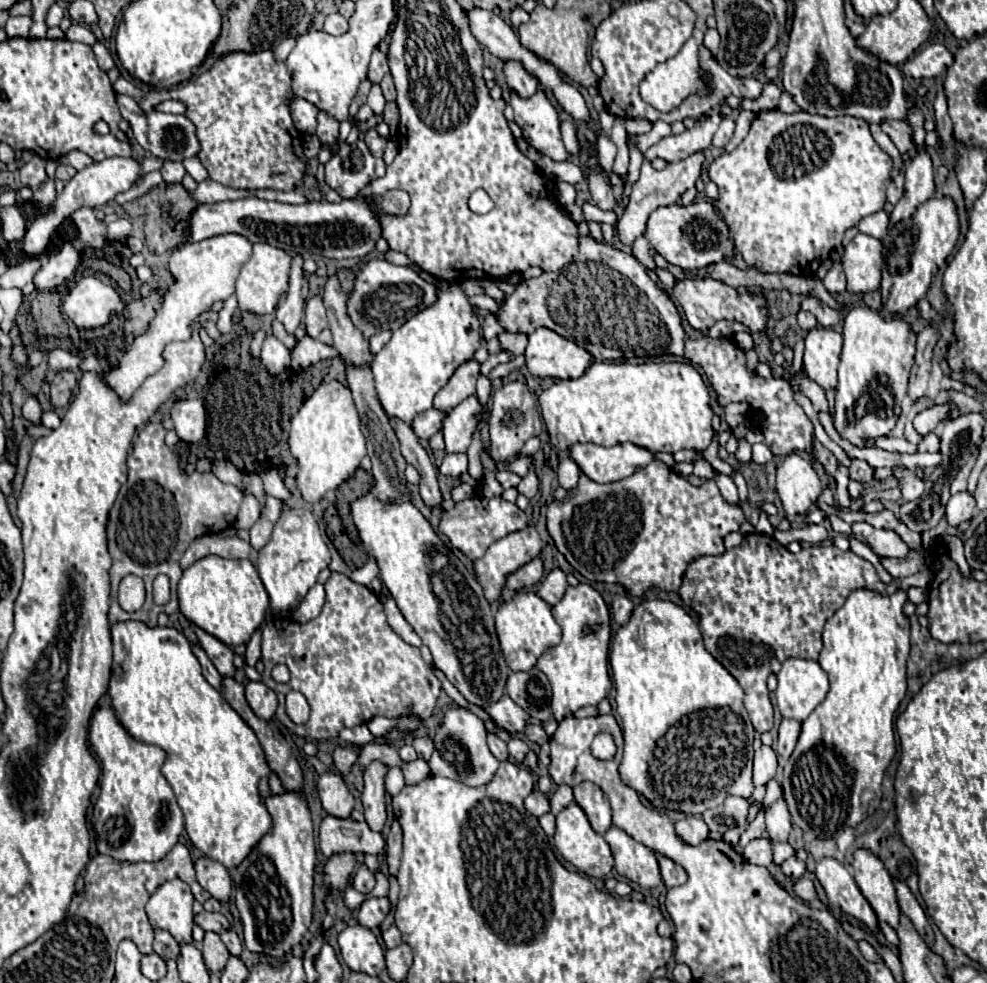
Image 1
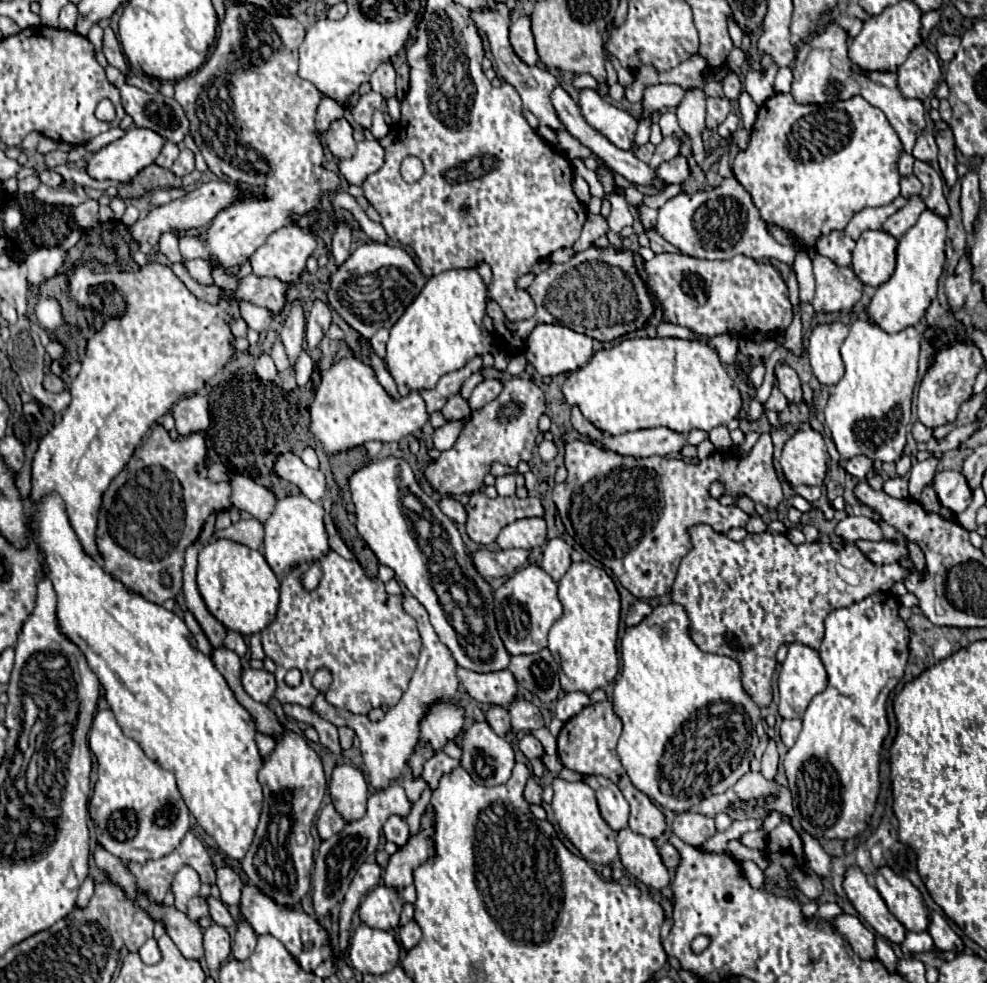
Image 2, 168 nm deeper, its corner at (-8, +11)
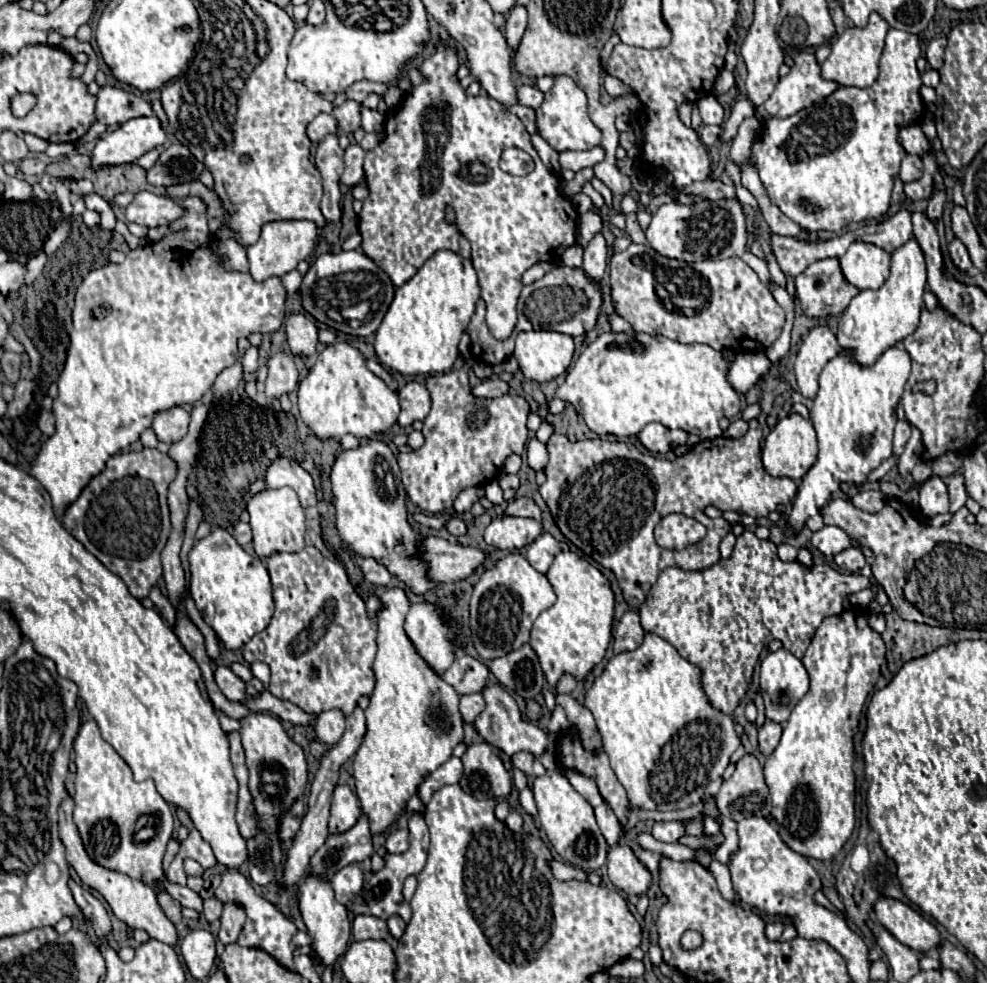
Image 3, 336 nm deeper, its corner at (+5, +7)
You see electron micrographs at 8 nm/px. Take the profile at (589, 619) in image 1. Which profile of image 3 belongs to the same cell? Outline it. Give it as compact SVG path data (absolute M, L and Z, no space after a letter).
M561 551L555 557L547 571L547 579L557 593L557 601L535 619L529 645L539 657L547 683L555 687L563 673L571 673L579 681L585 679L585 675L603 659L611 641L615 595L609 579L573 551Z

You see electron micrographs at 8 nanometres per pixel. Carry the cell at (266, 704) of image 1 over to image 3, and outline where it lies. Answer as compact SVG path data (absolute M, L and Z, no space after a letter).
M217 667L215 683L229 701L243 701L245 699L245 683L229 667Z

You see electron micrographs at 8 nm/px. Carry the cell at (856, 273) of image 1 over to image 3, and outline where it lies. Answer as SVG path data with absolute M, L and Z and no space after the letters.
M851 243L841 257L845 279L857 289L879 289L889 277L891 255L873 243Z

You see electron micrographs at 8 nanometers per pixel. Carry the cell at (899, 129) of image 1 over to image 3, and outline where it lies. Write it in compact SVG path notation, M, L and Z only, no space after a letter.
M907 155L901 163L901 173L899 173L899 179L903 183L911 183L911 181L917 181L921 179L923 175L923 163L921 163L921 157L917 155Z

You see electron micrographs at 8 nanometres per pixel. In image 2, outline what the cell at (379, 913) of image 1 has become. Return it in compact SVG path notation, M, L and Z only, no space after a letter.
M380 883L366 895L366 899L358 909L358 915L362 923L374 929L388 931L398 927L402 905L414 903L414 901L416 901L416 891L412 885L404 889L390 889L388 885Z

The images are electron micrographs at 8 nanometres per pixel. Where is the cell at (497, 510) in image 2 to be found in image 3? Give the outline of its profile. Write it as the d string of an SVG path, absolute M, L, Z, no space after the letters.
M519 497L519 499L511 499L505 515L517 515L517 517L533 517L537 521L541 521L541 509L537 507L537 503L529 497Z

